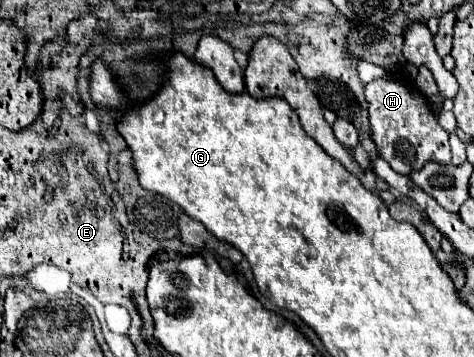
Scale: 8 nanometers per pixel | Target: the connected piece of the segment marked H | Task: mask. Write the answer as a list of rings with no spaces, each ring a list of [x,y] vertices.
[[[374,80],[366,84],[366,100],[370,104],[368,114],[378,156],[384,158],[398,174],[410,174],[426,162],[450,164],[448,132],[438,124],[426,96],[420,94],[408,80]]]

